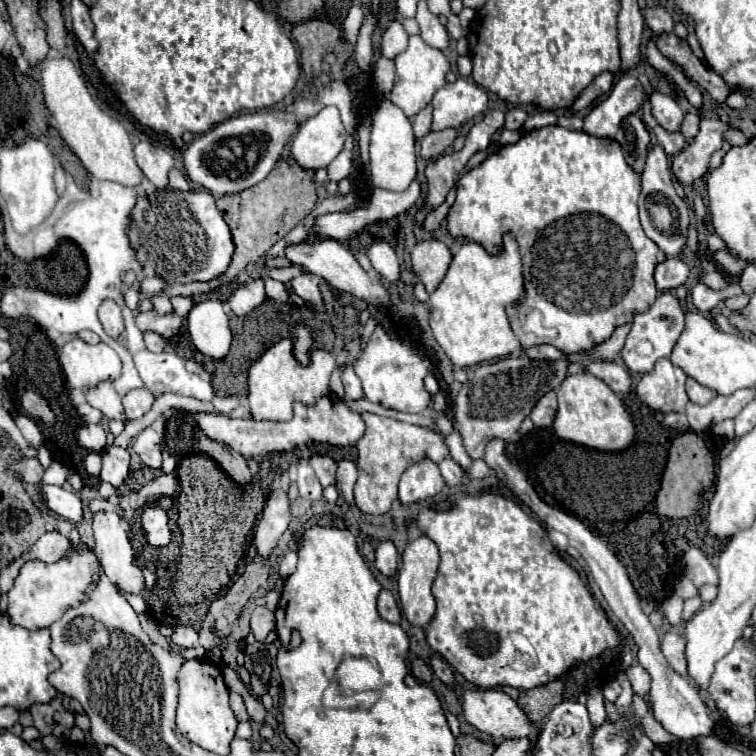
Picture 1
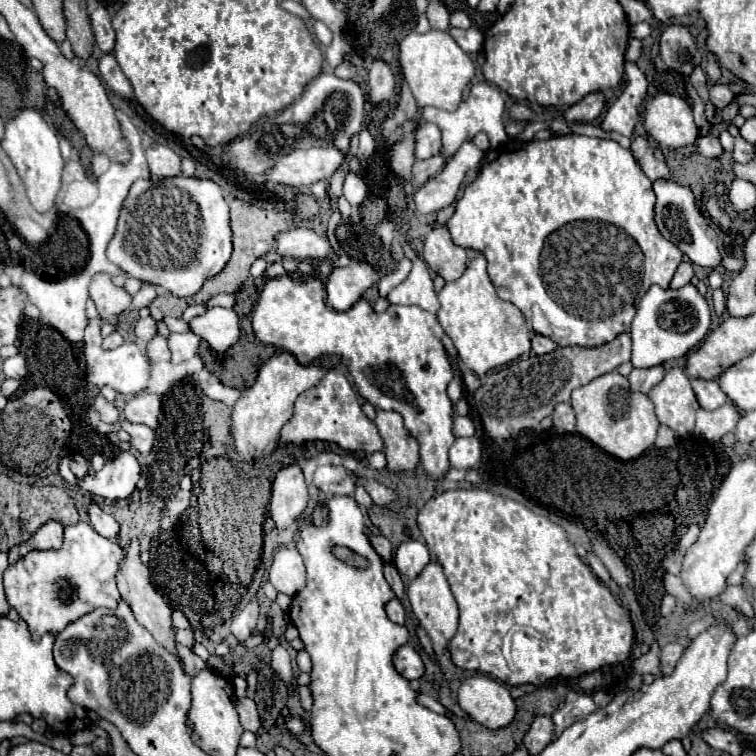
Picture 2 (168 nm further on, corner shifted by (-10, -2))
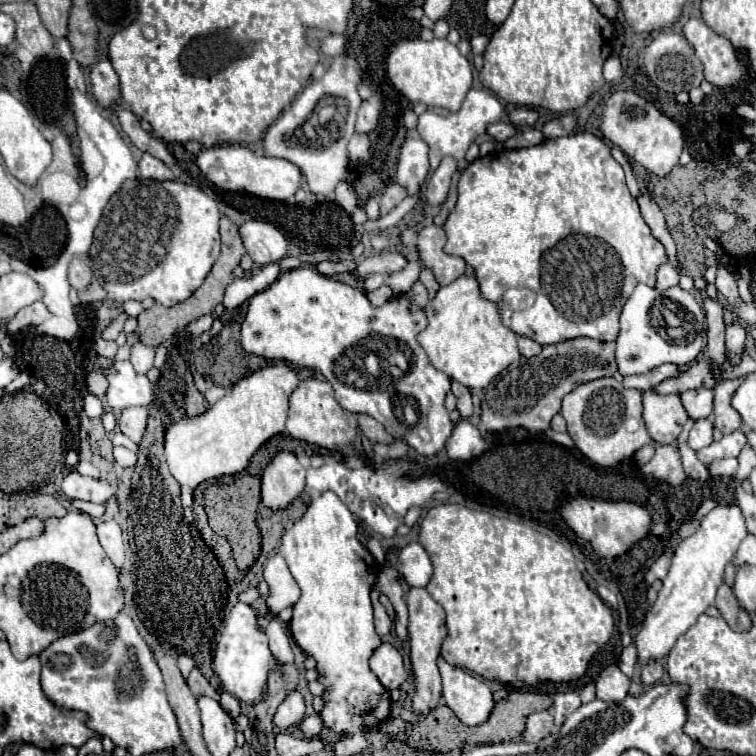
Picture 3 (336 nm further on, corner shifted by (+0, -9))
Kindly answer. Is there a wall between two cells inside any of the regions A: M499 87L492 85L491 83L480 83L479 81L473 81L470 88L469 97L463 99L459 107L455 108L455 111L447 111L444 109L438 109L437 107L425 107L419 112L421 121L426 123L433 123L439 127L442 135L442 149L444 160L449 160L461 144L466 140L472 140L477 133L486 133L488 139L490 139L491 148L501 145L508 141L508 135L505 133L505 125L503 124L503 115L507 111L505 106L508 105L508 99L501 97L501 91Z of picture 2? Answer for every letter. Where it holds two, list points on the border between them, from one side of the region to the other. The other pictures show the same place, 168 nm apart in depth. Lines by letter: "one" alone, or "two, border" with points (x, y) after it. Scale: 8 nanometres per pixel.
A: one

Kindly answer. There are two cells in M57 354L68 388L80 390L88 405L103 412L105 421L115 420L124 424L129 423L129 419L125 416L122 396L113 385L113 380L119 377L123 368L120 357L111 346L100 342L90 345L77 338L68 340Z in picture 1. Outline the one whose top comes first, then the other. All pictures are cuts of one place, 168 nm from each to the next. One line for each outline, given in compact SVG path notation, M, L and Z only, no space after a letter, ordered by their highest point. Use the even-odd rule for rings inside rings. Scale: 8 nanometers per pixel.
M80 338L71 339L57 354L68 388L76 390L103 380L113 382L123 369L117 352L105 343L90 345Z
M103 380L97 386L85 387L80 390L86 403L103 412L105 421L115 420L120 423L129 423L125 416L122 396L116 390L113 382Z

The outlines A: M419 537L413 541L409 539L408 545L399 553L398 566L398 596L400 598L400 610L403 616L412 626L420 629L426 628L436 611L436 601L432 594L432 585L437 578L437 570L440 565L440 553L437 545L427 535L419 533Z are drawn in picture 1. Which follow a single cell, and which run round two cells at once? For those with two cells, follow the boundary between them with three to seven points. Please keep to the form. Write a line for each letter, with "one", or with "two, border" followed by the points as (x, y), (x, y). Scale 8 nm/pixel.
A: one

